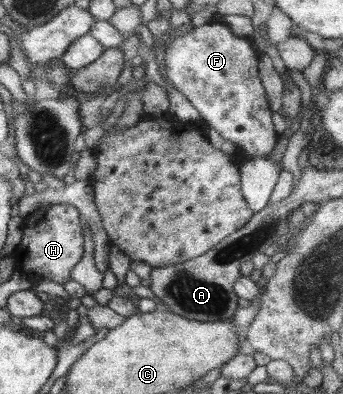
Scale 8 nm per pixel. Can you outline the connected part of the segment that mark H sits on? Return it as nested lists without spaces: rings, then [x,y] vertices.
[[[51,204],[33,211],[25,217],[22,227],[23,235],[17,250],[17,270],[37,284],[43,280],[53,280],[71,287],[72,268],[81,260],[84,253],[84,236],[80,212],[69,204]]]

